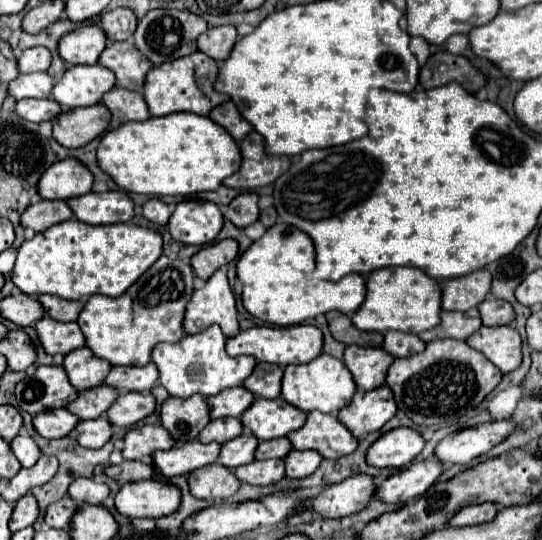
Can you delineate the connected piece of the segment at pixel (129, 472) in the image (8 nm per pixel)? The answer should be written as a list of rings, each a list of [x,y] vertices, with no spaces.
[[[124,461],[118,467],[108,467],[106,473],[120,483],[128,483],[128,481],[152,479],[154,477],[154,465],[146,465],[142,461]]]

